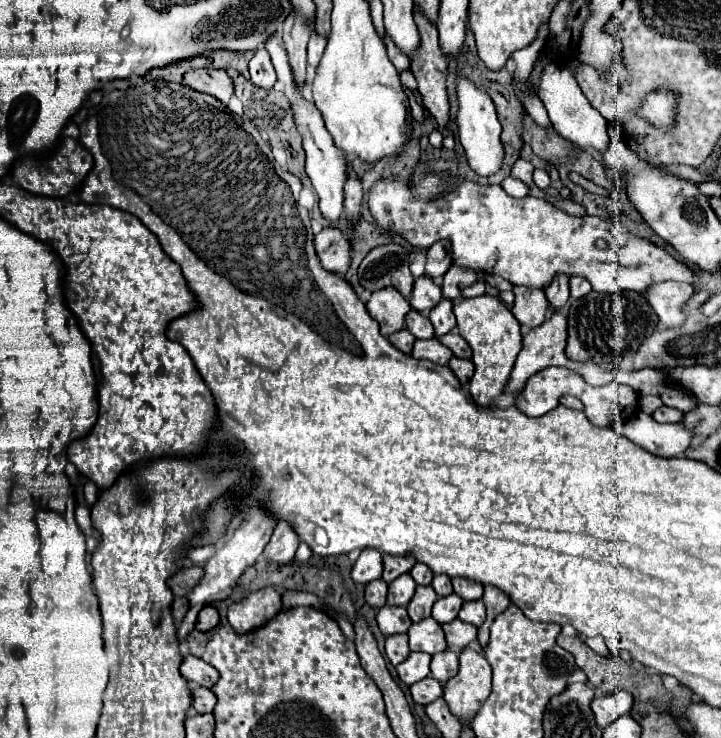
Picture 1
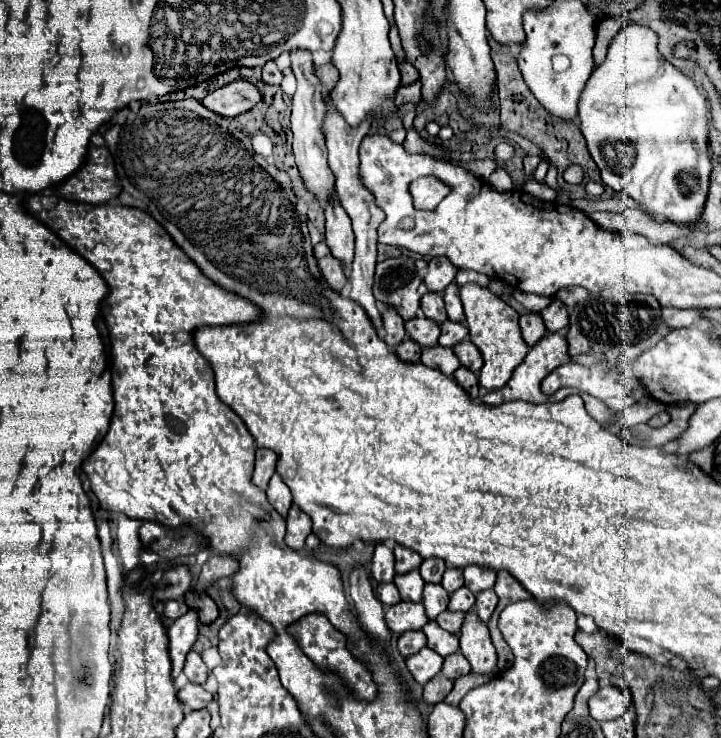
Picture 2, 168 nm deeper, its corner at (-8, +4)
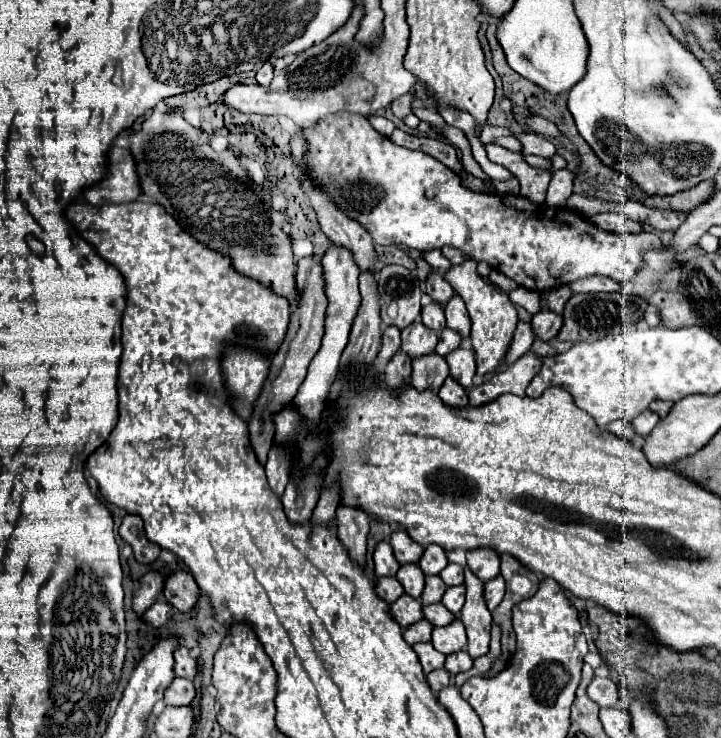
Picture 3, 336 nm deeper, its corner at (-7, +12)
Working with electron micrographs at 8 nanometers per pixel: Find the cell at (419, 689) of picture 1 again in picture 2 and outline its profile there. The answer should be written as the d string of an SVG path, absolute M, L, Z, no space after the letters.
M437 674L433 680L429 680L423 686L423 700L427 704L439 704L445 700L445 696L451 692L453 682L449 678L445 678L443 674Z

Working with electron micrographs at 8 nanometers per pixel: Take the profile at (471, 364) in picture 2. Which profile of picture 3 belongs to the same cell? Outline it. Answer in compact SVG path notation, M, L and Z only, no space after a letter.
M456 348L446 360L450 364L450 376L454 376L464 388L470 388L476 374L476 352L472 348Z

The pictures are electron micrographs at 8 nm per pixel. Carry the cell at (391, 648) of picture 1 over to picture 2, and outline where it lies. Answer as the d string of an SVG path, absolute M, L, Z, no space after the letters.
M421 630L419 632L407 632L407 634L399 636L399 652L405 658L419 652L425 644L427 644L427 640L425 640L425 634Z

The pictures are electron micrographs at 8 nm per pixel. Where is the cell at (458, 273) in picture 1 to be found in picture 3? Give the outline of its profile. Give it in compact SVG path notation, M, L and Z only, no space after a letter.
M454 294L450 298L450 304L446 304L444 312L446 312L446 326L450 326L452 330L458 330L462 334L462 338L470 334L468 310L464 306L464 300L458 294Z

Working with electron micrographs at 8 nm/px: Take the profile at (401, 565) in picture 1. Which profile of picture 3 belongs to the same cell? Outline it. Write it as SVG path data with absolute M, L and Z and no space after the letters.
M396 530L396 532L392 532L392 536L390 536L390 546L394 548L394 556L396 556L396 560L398 560L400 564L418 562L420 556L422 556L422 552L424 552L424 548L422 548L418 542L414 542L414 540L408 536L406 530Z

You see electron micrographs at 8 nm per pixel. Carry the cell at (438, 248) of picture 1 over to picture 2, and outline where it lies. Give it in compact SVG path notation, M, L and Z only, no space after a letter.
M439 256L429 262L423 282L429 292L441 294L455 280L455 274L457 274L457 268L451 264L451 260L447 260L445 256Z

